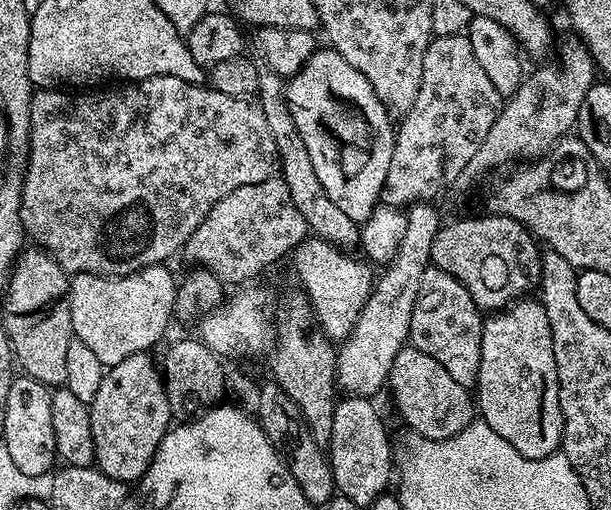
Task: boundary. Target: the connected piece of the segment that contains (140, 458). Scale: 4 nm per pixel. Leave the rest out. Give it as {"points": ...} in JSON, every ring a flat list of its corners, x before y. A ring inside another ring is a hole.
{"points":[[140,351,127,361,119,361,119,365,108,368,99,385,99,393,95,393,95,401,89,405,89,416,91,417,91,437,97,450,95,466,107,477,126,485,136,484,137,480,145,476,145,471,151,465,163,437,171,429,171,412,167,393,165,392,165,380,162,368,152,359,152,354]]}

